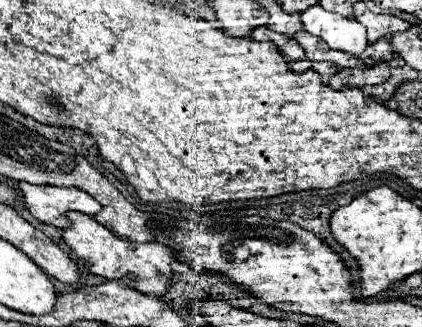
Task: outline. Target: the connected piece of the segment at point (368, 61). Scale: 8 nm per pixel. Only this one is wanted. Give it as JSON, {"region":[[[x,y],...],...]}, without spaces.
{"region":[[[381,37],[375,43],[367,45],[367,51],[363,51],[363,55],[359,55],[359,59],[369,67],[375,65],[377,61],[389,61],[393,57],[393,51],[389,47],[389,37]]]}

